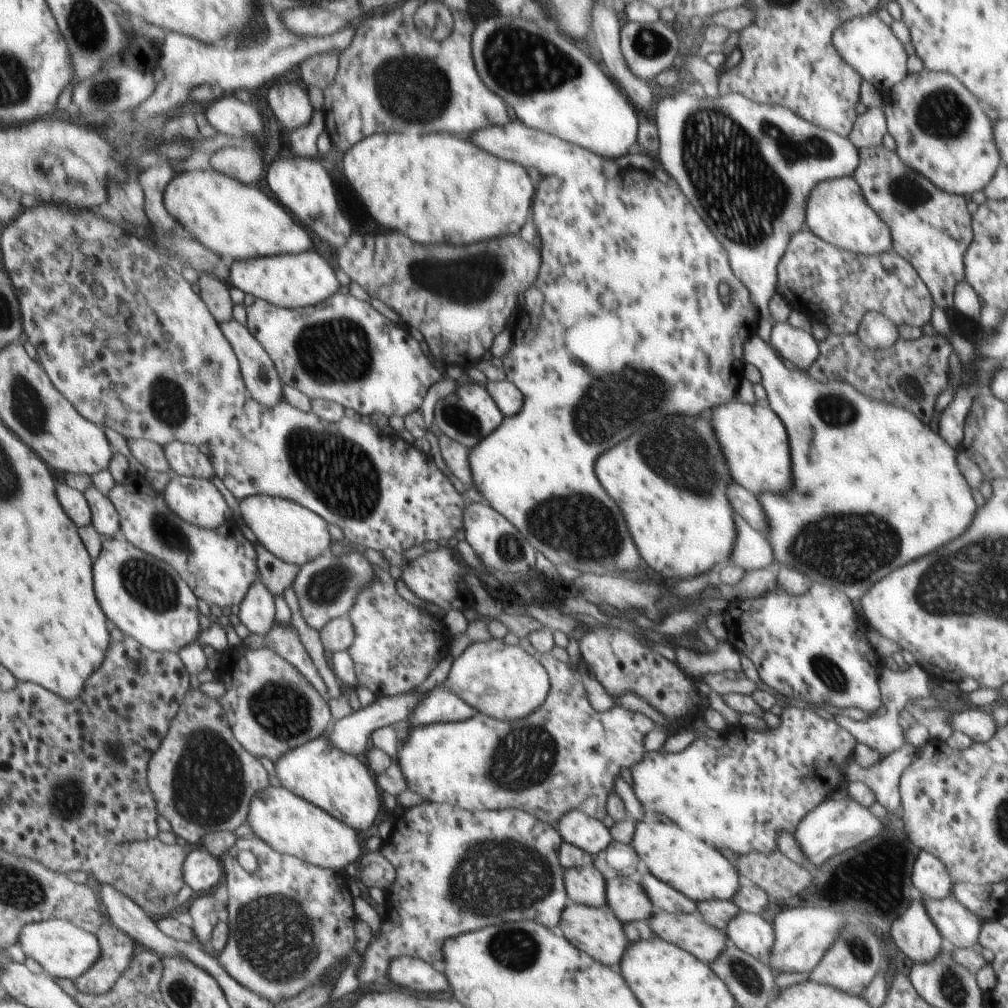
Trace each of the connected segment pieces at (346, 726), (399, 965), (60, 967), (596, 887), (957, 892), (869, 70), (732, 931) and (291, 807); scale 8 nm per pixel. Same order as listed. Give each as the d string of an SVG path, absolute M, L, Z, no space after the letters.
M412 691L392 697L377 696L372 705L360 708L344 719L334 720L327 736L334 745L338 746L338 749L349 754L363 754L365 748L367 748L367 740L369 740L371 732L376 728L381 728L389 724L396 725L396 728L399 729L400 725L412 714L414 707L421 698L421 693Z
M397 957L389 964L389 980L401 988L413 992L443 992L447 990L447 980L441 970L431 966L430 962L413 958Z
M49 919L27 925L18 938L18 945L28 958L34 958L42 964L45 972L53 978L77 980L91 969L104 953L95 934L75 926L71 921Z
M593 864L565 869L565 890L574 903L599 908L606 904L607 882Z
M952 883L951 894L961 906L977 918L993 921L1007 911L1007 904L998 886L977 886L973 883Z
M875 12L841 24L833 34L833 46L837 46L835 50L839 50L839 56L879 92L887 92L893 85L903 81L907 60L903 46L893 33L889 32L889 28L875 16Z
M739 911L727 921L723 934L739 950L759 962L766 964L771 957L774 942L772 926L757 913Z
M283 785L270 786L252 798L248 825L253 834L269 843L273 850L293 855L307 862L339 872L350 862L357 862L361 846L352 826L341 822L307 799L297 796Z

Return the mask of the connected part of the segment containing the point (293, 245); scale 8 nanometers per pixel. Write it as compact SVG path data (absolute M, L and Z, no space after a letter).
M217 169L179 174L165 188L165 208L193 238L222 256L225 262L313 249L313 236L307 234L307 228L297 224L275 198L259 188L245 186Z

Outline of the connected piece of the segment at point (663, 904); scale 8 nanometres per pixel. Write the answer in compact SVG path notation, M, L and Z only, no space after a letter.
M645 872L640 880L654 909L671 914L691 914L696 912L697 904L687 898L680 891L670 887L668 883L661 882L651 873Z

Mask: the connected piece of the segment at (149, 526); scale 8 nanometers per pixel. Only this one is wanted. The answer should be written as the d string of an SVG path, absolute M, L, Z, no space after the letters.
M128 471L124 481L118 482L109 492L109 497L117 507L120 516L121 536L132 542L137 548L148 552L155 558L169 563L196 591L199 599L219 607L241 604L247 597L248 590L261 580L259 555L253 543L245 536L238 522L231 518L223 526L214 529L201 528L174 514L163 492L158 492L141 474Z

